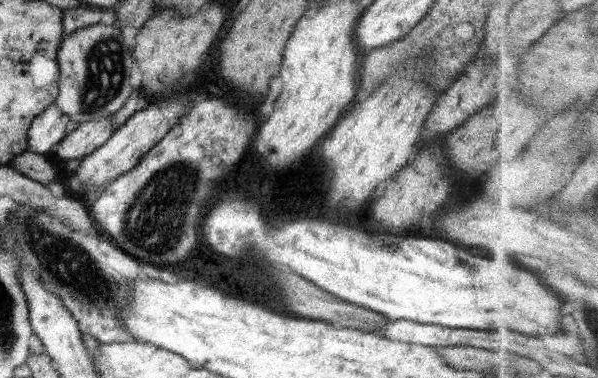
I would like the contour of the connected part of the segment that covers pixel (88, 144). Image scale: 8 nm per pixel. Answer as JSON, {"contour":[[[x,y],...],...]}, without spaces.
{"contour":[[[113,115],[96,118],[89,122],[74,126],[54,149],[56,157],[64,161],[69,159],[82,159],[96,149],[102,147],[113,135]]]}

